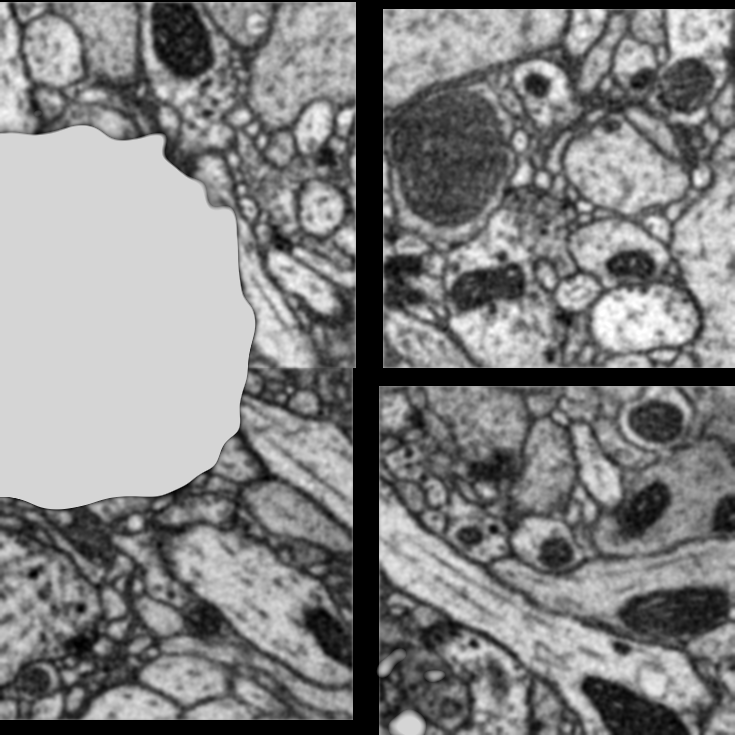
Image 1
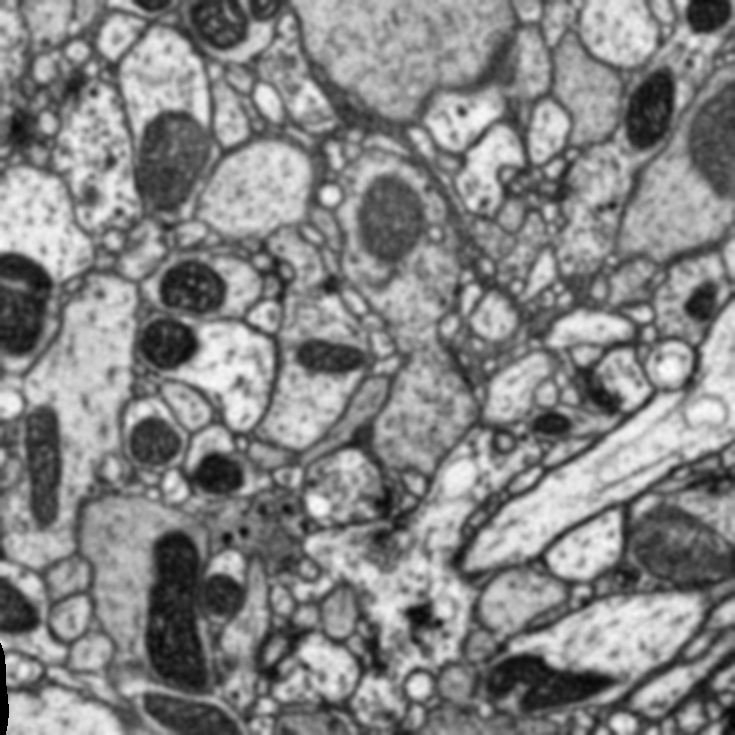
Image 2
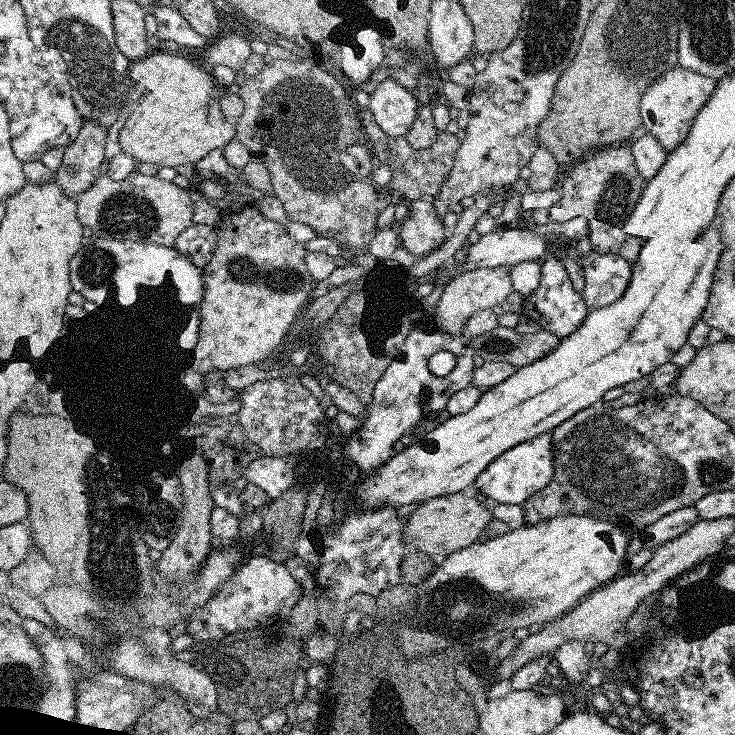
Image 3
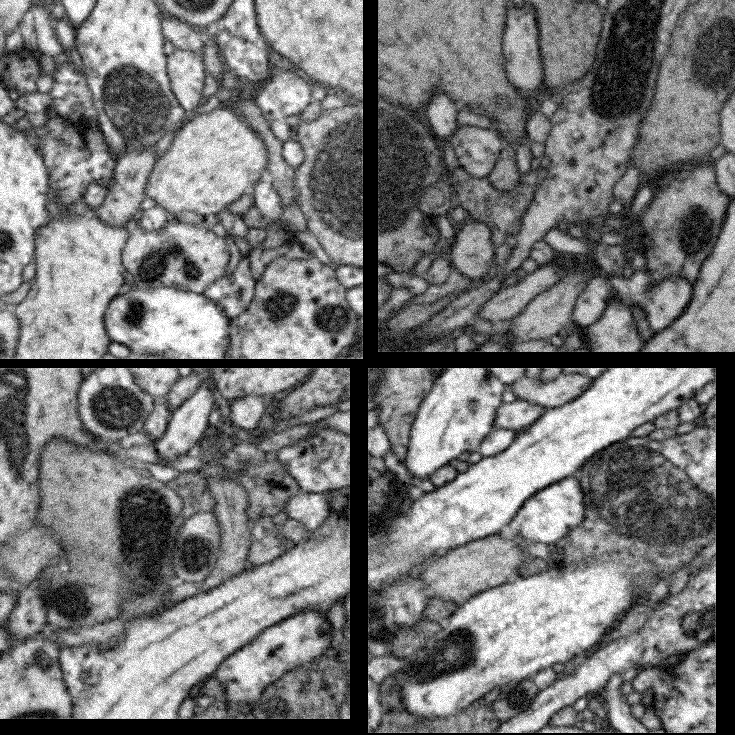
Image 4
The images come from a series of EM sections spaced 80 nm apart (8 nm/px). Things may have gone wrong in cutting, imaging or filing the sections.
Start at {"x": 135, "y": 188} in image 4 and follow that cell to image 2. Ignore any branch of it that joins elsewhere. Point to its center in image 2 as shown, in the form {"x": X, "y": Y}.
{"x": 145, "y": 251}

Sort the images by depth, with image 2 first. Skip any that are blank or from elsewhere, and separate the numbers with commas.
2, 3, 4, 1

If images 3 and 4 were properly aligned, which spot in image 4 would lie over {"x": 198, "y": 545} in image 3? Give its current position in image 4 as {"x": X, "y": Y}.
{"x": 236, "y": 580}

